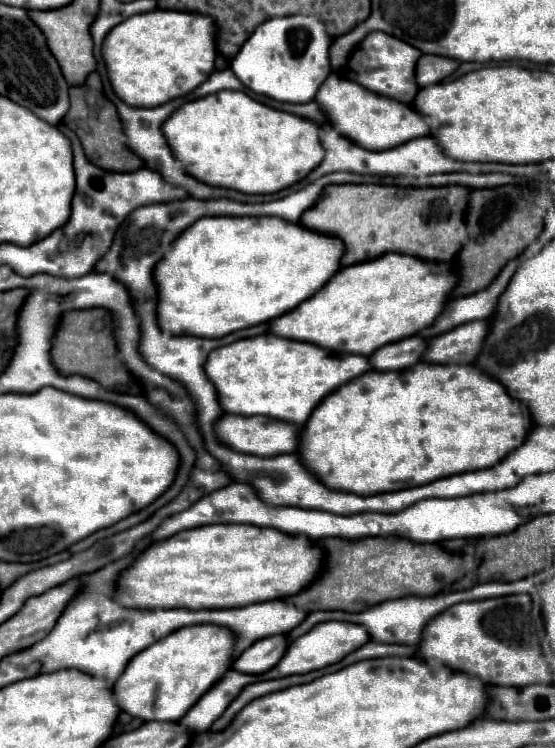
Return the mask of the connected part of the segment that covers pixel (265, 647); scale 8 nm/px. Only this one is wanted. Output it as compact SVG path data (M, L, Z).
M270 636L254 642L250 648L246 648L240 658L232 664L234 670L244 674L264 674L276 660L280 660L280 654L284 654L284 648L288 648L288 642L284 636Z

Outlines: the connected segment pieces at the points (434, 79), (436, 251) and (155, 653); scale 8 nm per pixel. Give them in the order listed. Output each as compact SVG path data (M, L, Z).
M420 56L418 64L416 64L416 74L414 80L420 88L430 86L430 84L438 84L442 82L446 76L450 76L454 70L458 68L456 60L444 60L442 56Z
M374 184L326 186L316 204L302 214L300 224L342 240L342 266L374 260L386 252L412 254L426 262L450 262L466 238L464 210L468 194L470 190L464 186L406 190Z
M212 624L180 628L136 654L114 684L118 708L144 722L178 722L230 668L232 636Z

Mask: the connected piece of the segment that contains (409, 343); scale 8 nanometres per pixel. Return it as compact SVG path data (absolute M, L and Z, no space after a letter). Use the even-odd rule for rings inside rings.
M410 336L392 344L386 344L384 348L378 348L374 354L368 356L368 362L374 370L404 370L412 366L414 362L420 362L420 356L426 348L424 338Z

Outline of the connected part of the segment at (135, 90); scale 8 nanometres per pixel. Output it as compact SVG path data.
M152 10L120 22L102 44L102 58L114 94L128 106L156 106L200 86L214 70L216 28L194 12Z

